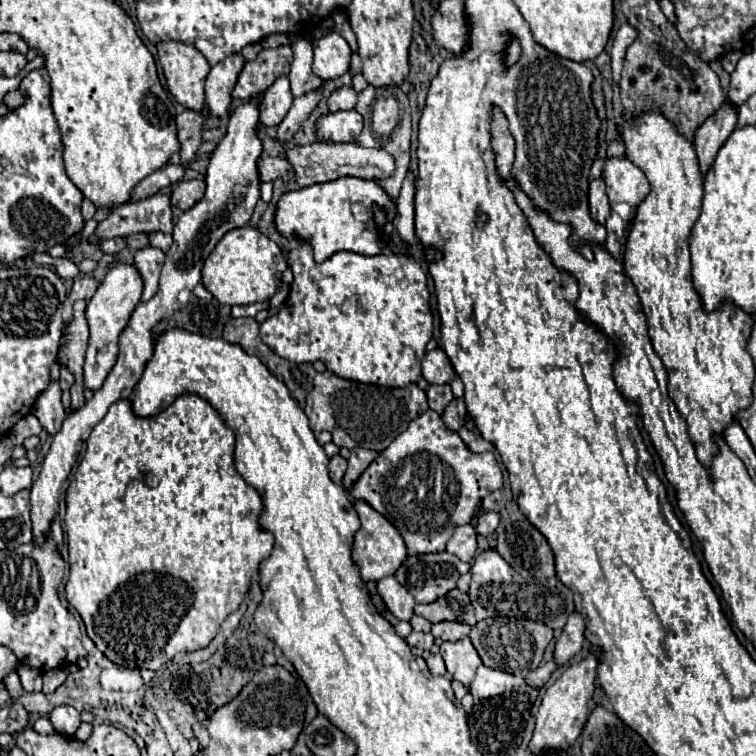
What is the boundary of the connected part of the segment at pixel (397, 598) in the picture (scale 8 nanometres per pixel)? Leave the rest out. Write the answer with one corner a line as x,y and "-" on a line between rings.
393,576
381,578
377,582
377,590
385,606
397,620
411,620
415,600
411,598
411,594
407,594
407,590
403,590
403,586
399,586
399,582

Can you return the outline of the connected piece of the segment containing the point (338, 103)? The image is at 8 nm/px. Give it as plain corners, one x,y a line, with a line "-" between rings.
341,86
339,90
335,90
329,100
329,110
337,112
337,110
353,110
357,104
357,92
351,86

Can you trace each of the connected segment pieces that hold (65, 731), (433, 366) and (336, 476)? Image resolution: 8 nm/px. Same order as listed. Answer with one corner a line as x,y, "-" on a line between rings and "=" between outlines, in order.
57,706
57,708
53,708
51,714
49,714
49,720
53,722
55,730
59,734
63,734
63,736
73,736
75,730
79,728
79,724
81,724
79,712
75,708
71,708
71,706
=
441,348
427,352
421,366
423,366
423,378
429,384
447,384
457,376
451,360
447,358
447,354
=
337,454
337,456
333,456
333,458
331,458
331,462
329,462
329,476
331,476
331,480
333,480
337,486
341,486
345,470
347,470
347,460
345,460
345,458
341,458
339,454

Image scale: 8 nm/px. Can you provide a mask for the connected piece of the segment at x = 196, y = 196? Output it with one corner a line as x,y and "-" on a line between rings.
181,180
171,194
171,204
181,208
181,210
189,210
191,206
195,206
205,194
205,180

